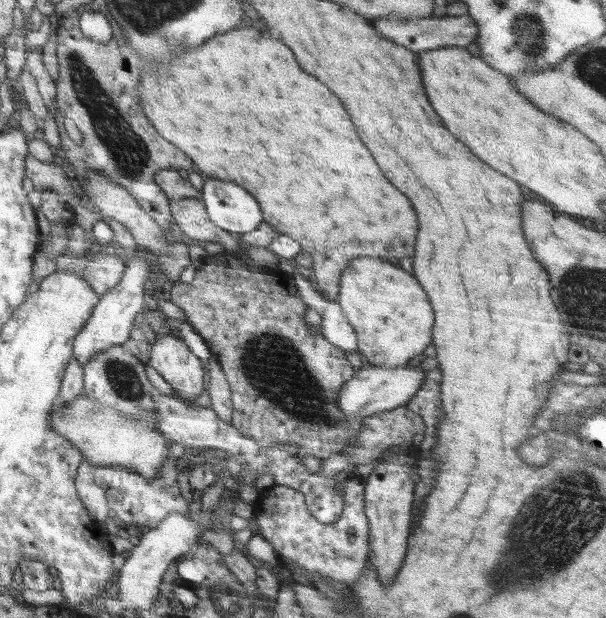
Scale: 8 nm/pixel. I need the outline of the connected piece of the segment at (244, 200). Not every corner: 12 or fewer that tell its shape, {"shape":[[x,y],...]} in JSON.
{"shape":[[205,178],[211,222],[239,235],[263,222],[259,204],[231,182]]}

